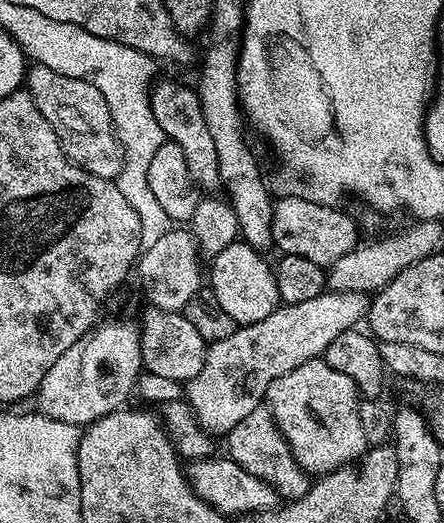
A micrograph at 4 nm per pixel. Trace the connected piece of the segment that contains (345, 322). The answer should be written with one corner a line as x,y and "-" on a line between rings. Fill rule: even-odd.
330,290
302,304
279,305
278,309
272,312
272,316
264,316
264,320
256,324
235,328
228,340
209,343
202,370
184,386
185,401
194,409
196,420
205,430
209,430
211,435
229,434
232,428
236,428
236,424
240,424
240,420
244,420
244,416
252,413
252,408
263,405
268,388
273,382
280,380
280,376
292,372
292,368
300,368
300,364
310,362
314,358
322,358
328,344
332,344
332,340
336,340
340,332
355,329
370,310
370,299
369,293

